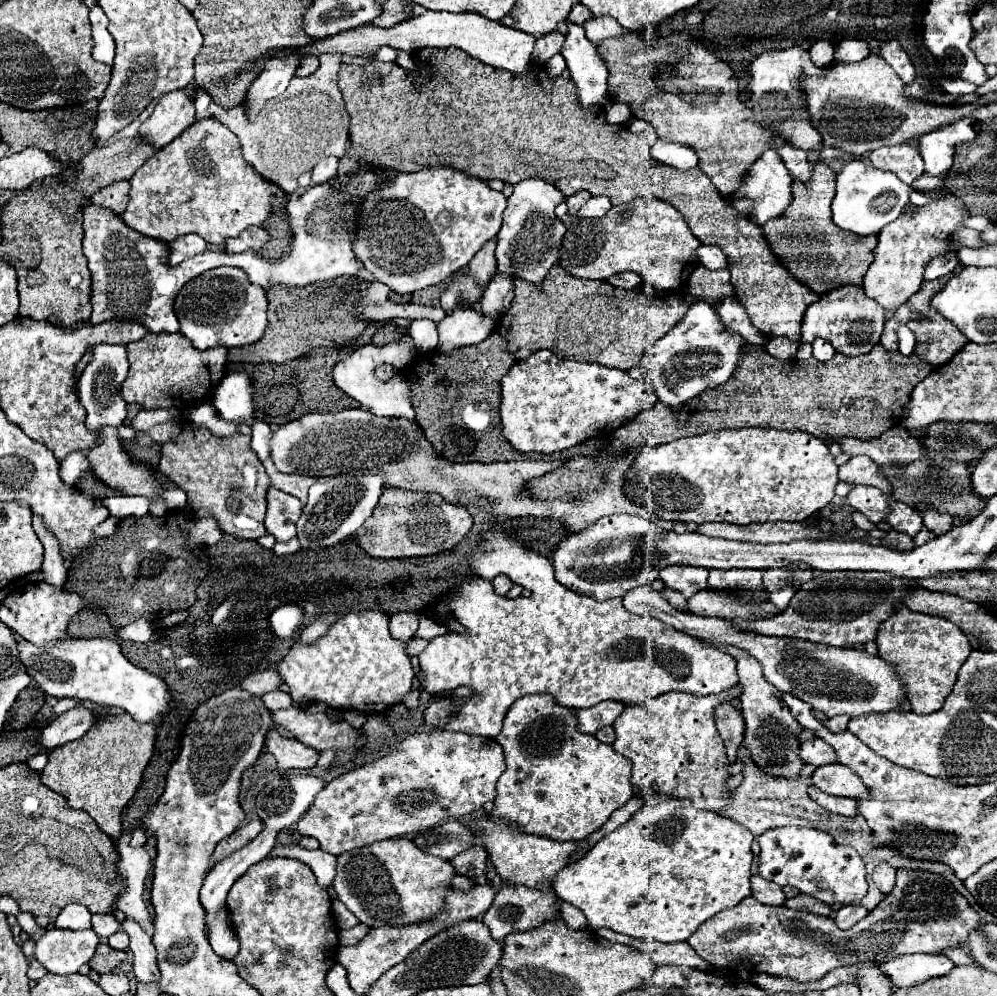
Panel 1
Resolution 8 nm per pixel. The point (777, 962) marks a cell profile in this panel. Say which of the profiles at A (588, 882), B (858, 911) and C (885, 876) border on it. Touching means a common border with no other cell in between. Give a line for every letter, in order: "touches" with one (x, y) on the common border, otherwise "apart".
A: touches (716, 914)
B: touches (849, 927)
C: touches (894, 884)

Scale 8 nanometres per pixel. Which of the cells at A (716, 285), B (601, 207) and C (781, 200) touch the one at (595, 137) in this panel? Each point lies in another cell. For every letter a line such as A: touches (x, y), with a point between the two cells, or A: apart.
A: touches (730, 281)
B: touches (604, 195)
C: touches (753, 221)

